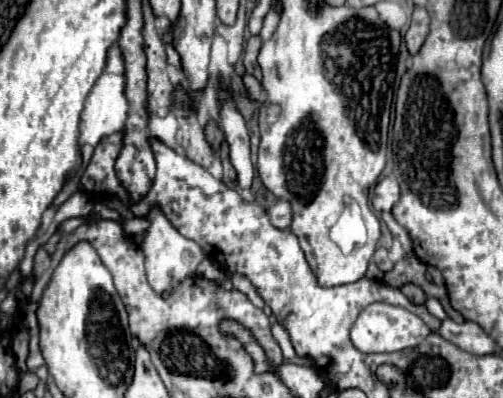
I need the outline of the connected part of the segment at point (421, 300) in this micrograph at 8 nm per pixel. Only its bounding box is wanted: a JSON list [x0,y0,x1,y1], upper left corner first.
[401,284,427,304]

